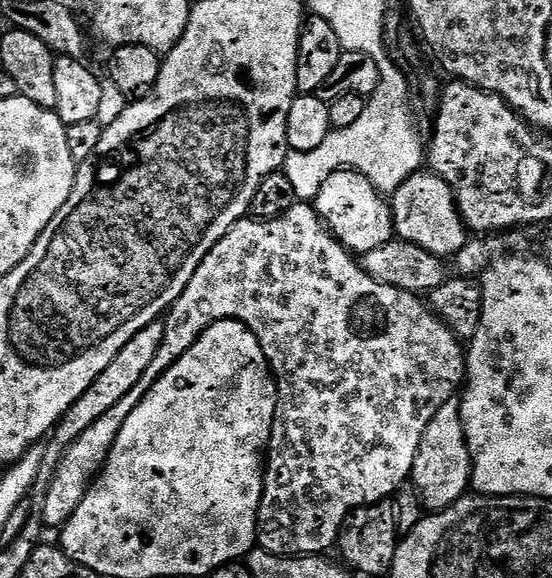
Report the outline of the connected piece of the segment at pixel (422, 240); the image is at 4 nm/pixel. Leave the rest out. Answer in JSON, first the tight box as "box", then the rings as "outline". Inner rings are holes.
{"box":[392,171,468,257],"outline":[[[417,171],[392,196],[394,234],[406,243],[418,244],[439,257],[453,257],[468,241],[468,226],[458,209],[454,189],[440,175]]]}

